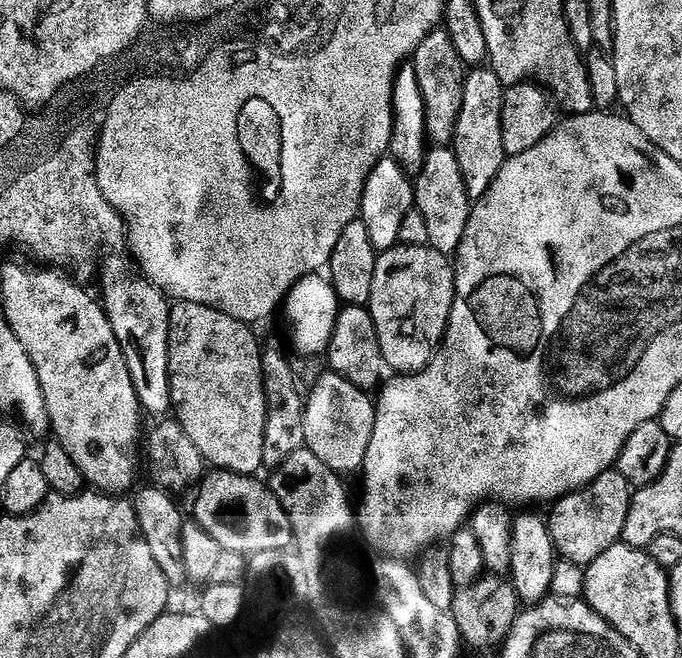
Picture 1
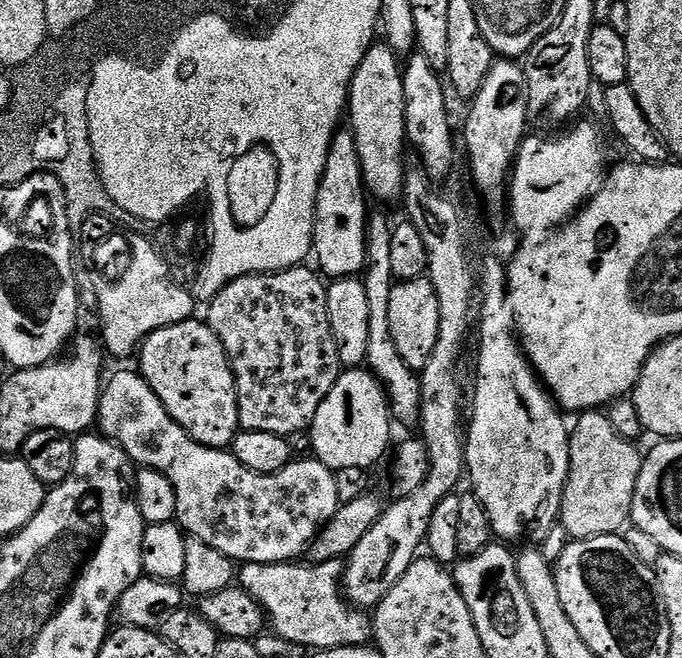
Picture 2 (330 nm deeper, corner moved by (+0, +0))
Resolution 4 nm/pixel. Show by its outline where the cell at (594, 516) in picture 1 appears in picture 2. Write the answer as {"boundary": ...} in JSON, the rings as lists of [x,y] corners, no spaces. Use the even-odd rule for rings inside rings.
{"boundary":[[[600,410],[585,412],[570,432],[572,471],[575,478],[564,487],[559,523],[572,540],[593,540],[596,536],[615,536],[632,518],[634,490],[638,486],[642,452],[639,452]]]}

